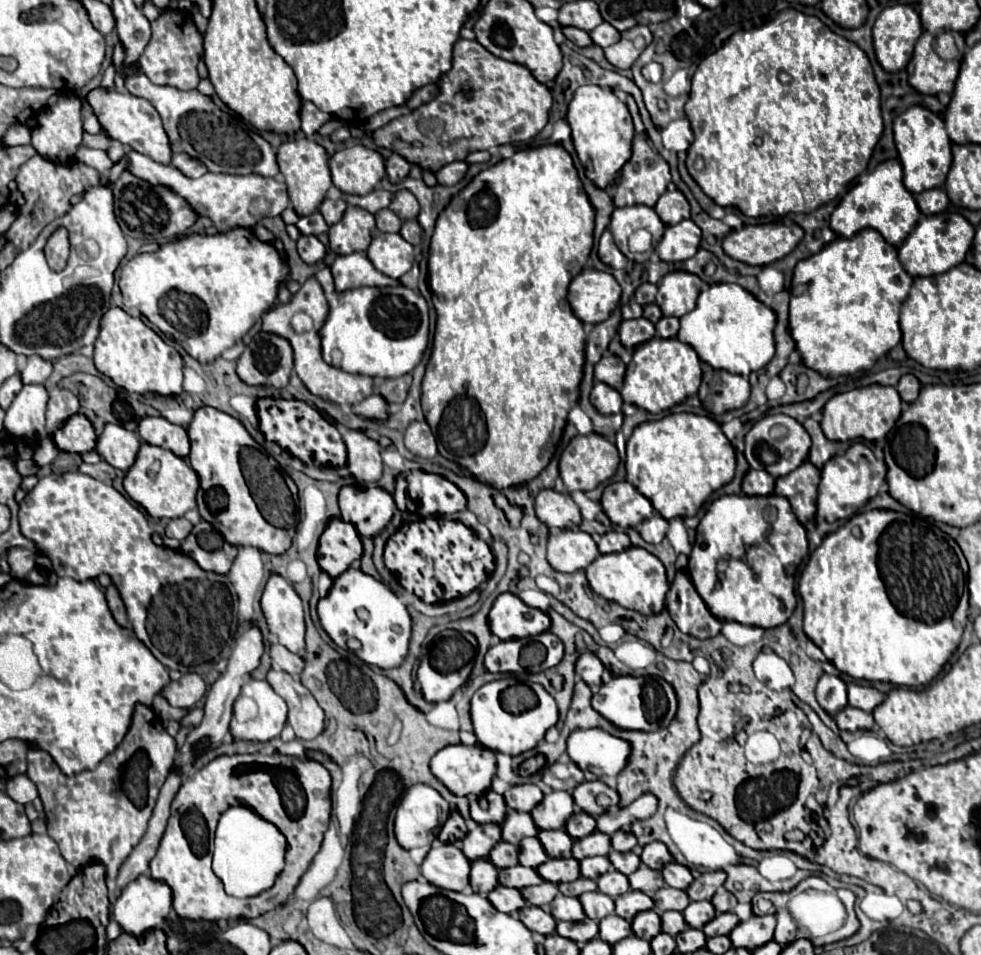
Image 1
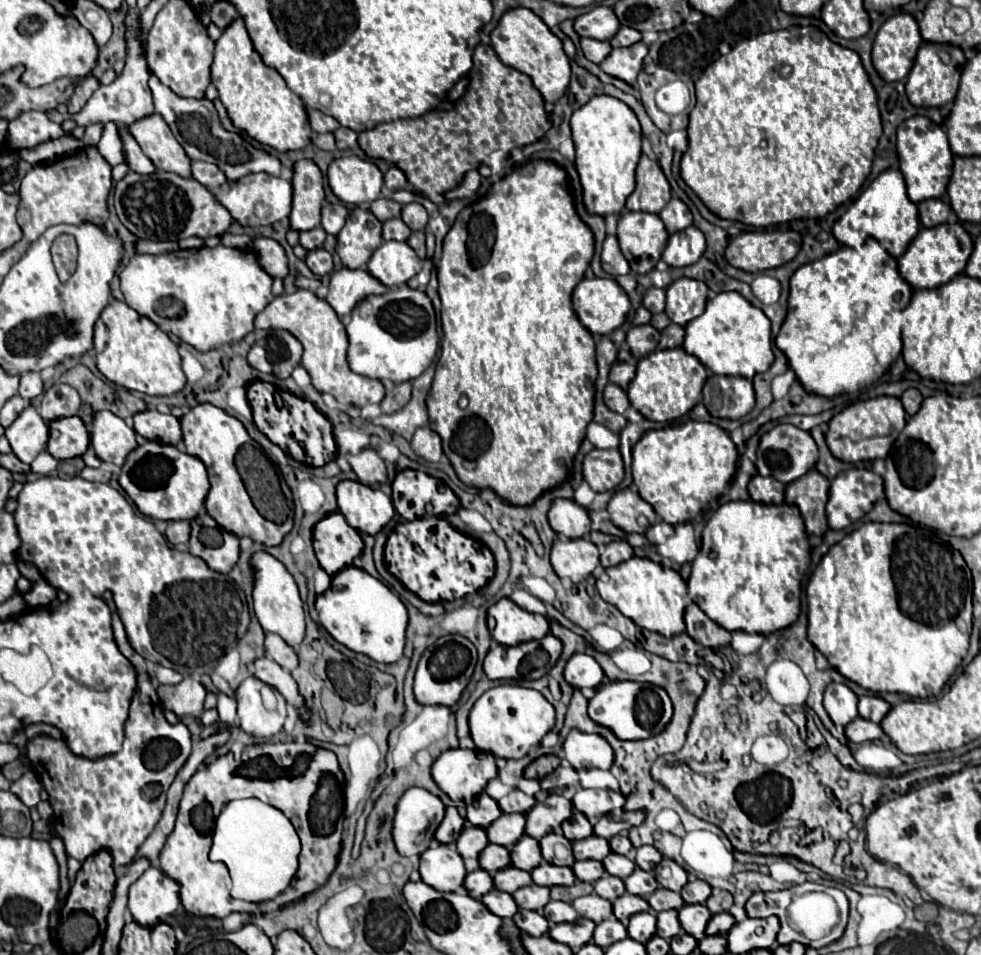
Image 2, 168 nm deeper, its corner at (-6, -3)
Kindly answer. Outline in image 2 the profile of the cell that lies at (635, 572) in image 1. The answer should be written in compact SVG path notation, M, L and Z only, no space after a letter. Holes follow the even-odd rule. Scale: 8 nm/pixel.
M633 556L631 560L621 562L619 566L605 568L605 576L597 580L597 590L605 602L613 604L621 614L625 614L645 630L659 632L667 638L685 632L683 614L685 606L691 600L687 596L685 582L671 568L665 568L649 558Z

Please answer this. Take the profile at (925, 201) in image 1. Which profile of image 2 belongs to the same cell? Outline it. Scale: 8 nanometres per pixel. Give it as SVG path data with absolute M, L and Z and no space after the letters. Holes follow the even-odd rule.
M931 198L931 200L919 202L919 218L925 228L945 224L949 218L949 212L951 212L951 206L941 198Z

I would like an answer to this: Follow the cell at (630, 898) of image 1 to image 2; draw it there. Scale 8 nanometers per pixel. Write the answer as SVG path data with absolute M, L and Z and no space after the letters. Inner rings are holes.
M623 894L621 898L617 898L613 902L613 914L625 926L631 916L635 916L639 912L649 912L649 910L651 910L651 906L647 906L647 900L641 896L633 896L633 894Z

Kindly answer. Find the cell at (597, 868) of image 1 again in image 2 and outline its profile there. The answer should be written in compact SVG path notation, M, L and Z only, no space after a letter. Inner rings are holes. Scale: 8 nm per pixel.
M583 860L583 862L575 862L573 866L573 872L579 880L583 882L589 882L589 884L595 884L603 874L605 874L605 866L599 862L599 860Z

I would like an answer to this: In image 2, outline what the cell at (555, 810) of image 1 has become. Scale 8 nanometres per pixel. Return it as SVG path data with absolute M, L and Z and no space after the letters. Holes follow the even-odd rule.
M549 794L543 802L537 802L527 814L525 834L533 838L543 838L549 832L557 832L561 824L571 816L573 806L561 794Z

